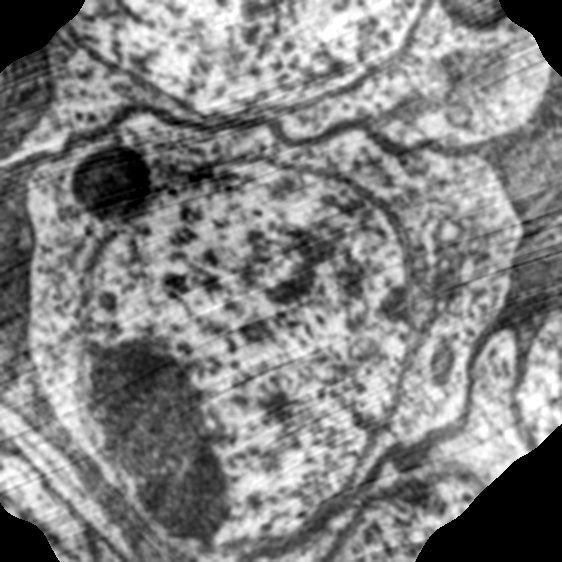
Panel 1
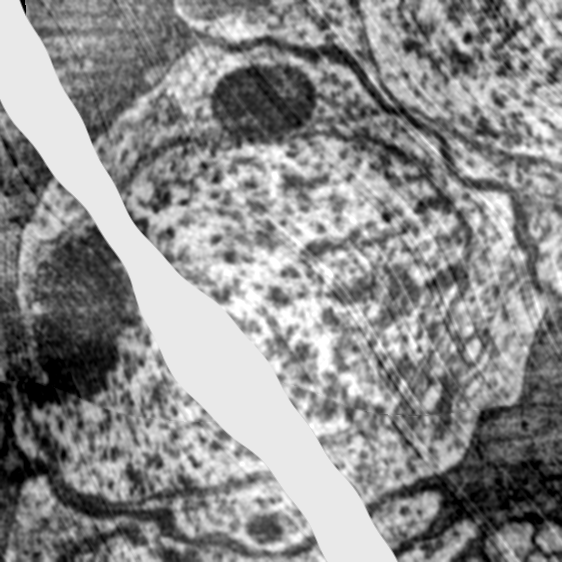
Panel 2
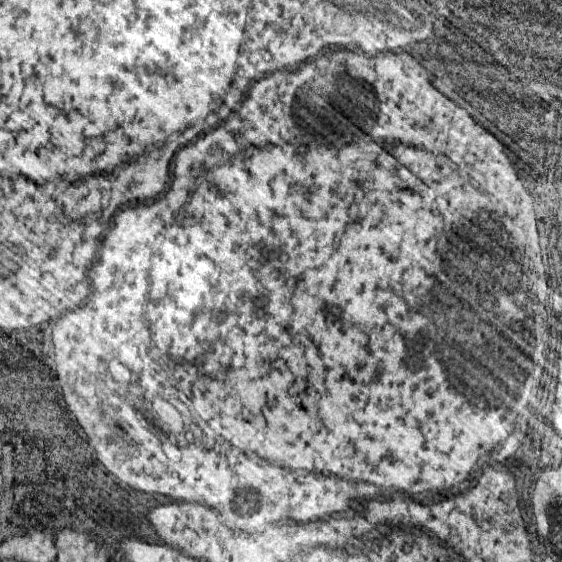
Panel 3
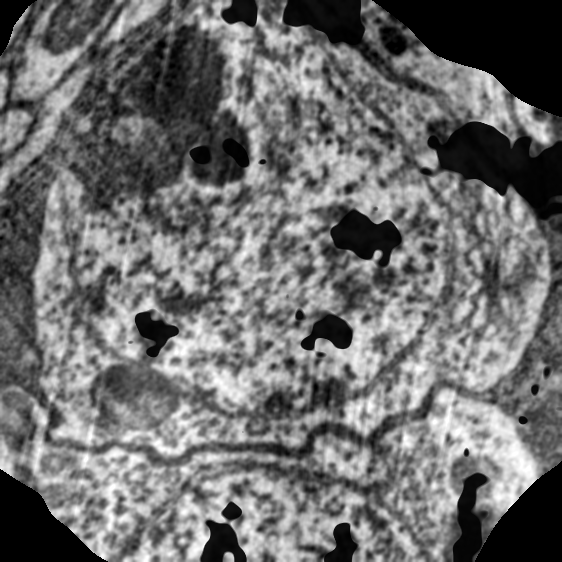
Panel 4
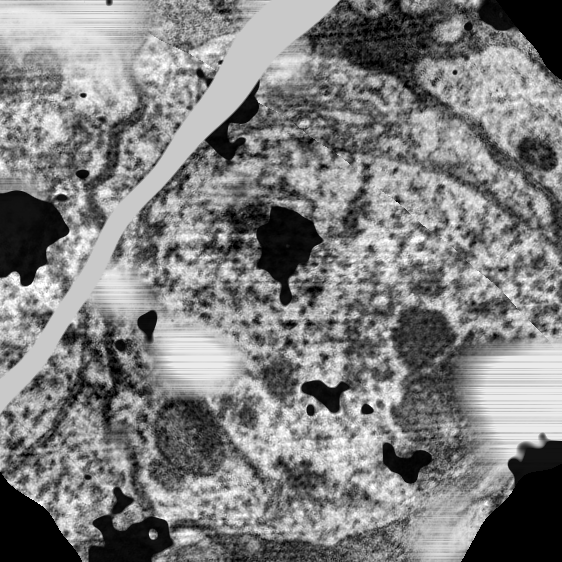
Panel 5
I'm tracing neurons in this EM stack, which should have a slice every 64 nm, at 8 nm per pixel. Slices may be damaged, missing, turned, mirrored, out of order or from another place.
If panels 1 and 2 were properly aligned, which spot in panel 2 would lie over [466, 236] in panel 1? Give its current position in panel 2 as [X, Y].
[478, 362]

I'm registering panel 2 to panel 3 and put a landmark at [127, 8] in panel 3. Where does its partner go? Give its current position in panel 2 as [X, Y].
[467, 0]

